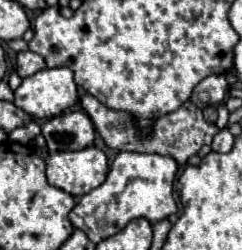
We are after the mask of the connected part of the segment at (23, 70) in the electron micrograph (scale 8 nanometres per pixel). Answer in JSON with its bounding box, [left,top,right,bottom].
[16,51,46,79]

